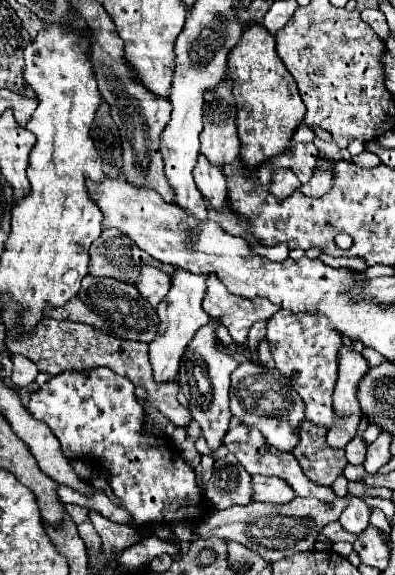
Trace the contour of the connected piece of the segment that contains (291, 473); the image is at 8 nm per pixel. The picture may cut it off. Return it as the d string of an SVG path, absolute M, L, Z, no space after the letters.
M239 425L235 429L229 429L223 443L229 449L229 453L233 453L239 459L239 463L247 469L247 473L251 473L251 475L275 475L275 477L281 477L283 481L287 481L289 487L293 487L293 491L299 497L309 497L309 495L317 497L317 499L335 499L337 497L331 487L323 487L323 485L313 483L311 479L307 479L307 475L299 467L297 459L291 453L285 453L285 451L279 451L279 449L271 447L257 429L251 429L247 425Z

